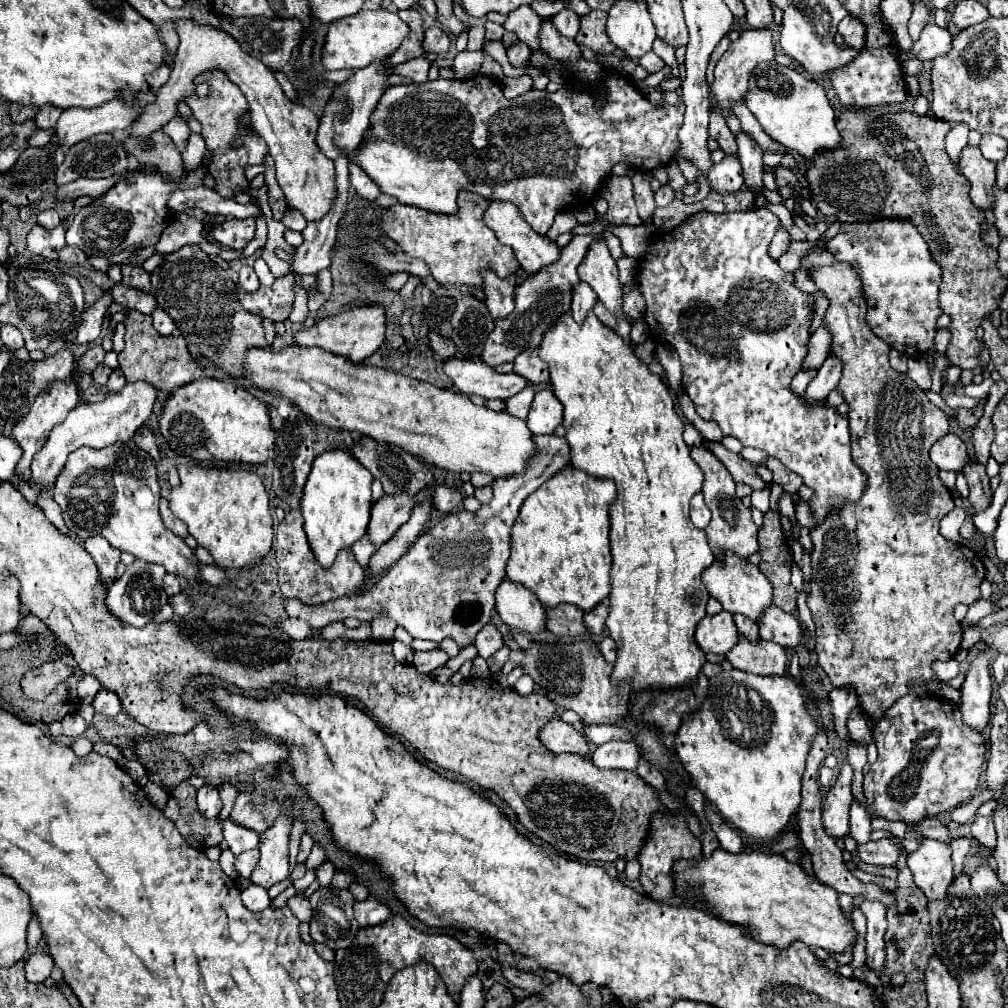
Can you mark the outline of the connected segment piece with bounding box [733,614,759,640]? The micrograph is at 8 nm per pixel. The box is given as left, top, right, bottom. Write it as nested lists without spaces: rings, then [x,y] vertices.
[[[735,614],[735,626],[741,634],[747,634],[747,638],[751,640],[759,640],[759,634],[757,634],[757,624],[751,620],[751,618],[745,618],[743,614]]]

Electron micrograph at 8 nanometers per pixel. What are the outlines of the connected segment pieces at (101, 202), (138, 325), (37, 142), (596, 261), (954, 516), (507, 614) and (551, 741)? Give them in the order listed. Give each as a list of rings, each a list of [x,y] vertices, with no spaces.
[[[199,168],[195,172],[189,172],[187,178],[179,182],[169,182],[155,172],[127,176],[125,180],[117,182],[103,198],[93,200],[73,216],[67,228],[67,244],[79,246],[87,256],[103,258],[111,258],[129,246],[155,246],[163,228],[171,220],[171,210],[167,208],[171,192],[175,192],[177,188],[187,190],[201,186],[205,172],[207,168]]]
[[[137,310],[127,312],[127,334],[125,334],[125,348],[119,354],[119,368],[123,370],[127,382],[149,382],[157,386],[163,394],[171,394],[179,386],[197,378],[197,364],[187,350],[187,340],[183,336],[161,336],[153,328],[151,316],[145,316]]]
[[[49,128],[49,130],[37,130],[29,138],[29,146],[45,146],[51,138],[53,138],[53,128]]]
[[[591,242],[585,260],[579,266],[579,278],[587,282],[597,298],[605,304],[605,308],[613,314],[625,316],[623,314],[623,292],[617,280],[617,264],[609,254],[609,248],[605,242]]]
[[[951,510],[943,520],[941,520],[941,536],[951,540],[951,542],[961,542],[963,538],[959,536],[959,528],[965,522],[965,510]]]
[[[507,578],[497,588],[497,604],[495,604],[501,620],[519,632],[539,632],[545,626],[545,608],[539,598],[517,586],[517,582],[509,582]]]
[[[551,718],[541,730],[539,740],[545,748],[555,754],[569,752],[569,754],[587,754],[589,746],[585,736],[571,724],[565,724],[561,718]]]

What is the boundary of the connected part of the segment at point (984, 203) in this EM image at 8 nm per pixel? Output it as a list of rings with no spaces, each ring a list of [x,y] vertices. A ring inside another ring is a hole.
[[[965,146],[961,152],[961,172],[971,182],[971,202],[985,210],[993,208],[993,186],[995,186],[995,164],[985,160],[979,146]]]

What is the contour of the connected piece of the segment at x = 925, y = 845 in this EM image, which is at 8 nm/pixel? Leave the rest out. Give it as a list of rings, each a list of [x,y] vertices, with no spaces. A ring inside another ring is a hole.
[[[923,838],[919,848],[907,856],[907,864],[927,900],[947,896],[947,888],[953,882],[951,846],[947,842]]]

